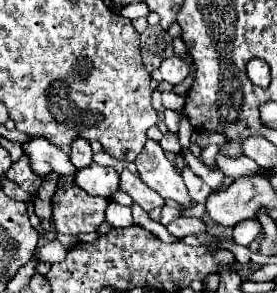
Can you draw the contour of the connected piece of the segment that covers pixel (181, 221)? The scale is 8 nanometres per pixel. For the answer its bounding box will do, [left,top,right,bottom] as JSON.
[167,216,205,238]

